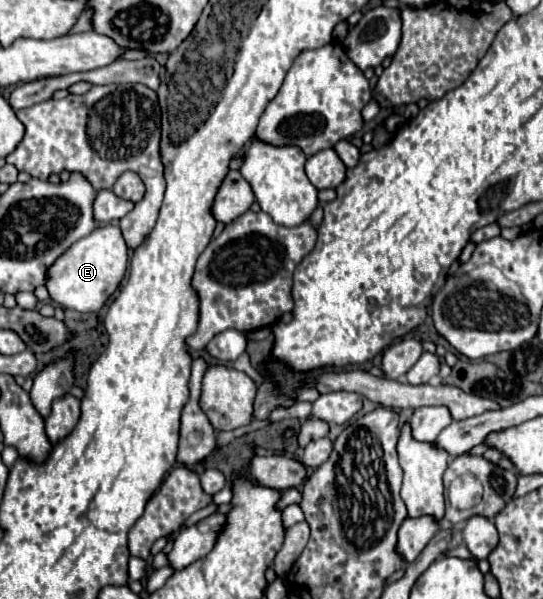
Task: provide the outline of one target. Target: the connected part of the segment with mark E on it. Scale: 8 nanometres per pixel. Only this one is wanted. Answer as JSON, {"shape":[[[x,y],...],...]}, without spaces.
{"shape":[[[103,225],[97,227],[91,235],[73,243],[51,267],[47,289],[53,303],[59,303],[67,309],[75,309],[79,313],[97,313],[105,301],[115,293],[119,283],[127,273],[127,243],[119,225]]]}

